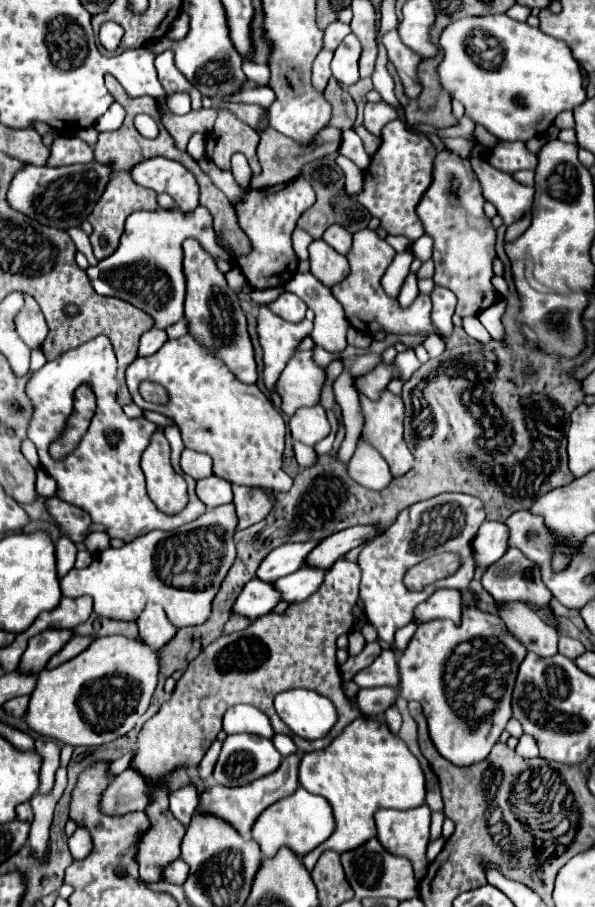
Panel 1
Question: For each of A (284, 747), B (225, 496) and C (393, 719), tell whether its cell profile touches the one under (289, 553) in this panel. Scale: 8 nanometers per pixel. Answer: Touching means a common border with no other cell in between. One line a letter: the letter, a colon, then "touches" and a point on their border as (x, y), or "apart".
A: apart
B: apart
C: apart

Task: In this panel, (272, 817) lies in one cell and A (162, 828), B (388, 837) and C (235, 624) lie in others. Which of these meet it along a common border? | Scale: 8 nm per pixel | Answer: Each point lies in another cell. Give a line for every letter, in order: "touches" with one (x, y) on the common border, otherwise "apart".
A: apart
B: apart
C: apart

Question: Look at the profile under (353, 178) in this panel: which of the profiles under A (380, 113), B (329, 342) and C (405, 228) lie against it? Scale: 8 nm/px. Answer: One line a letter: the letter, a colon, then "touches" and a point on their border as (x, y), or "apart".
A: apart
B: apart
C: touches (362, 186)

